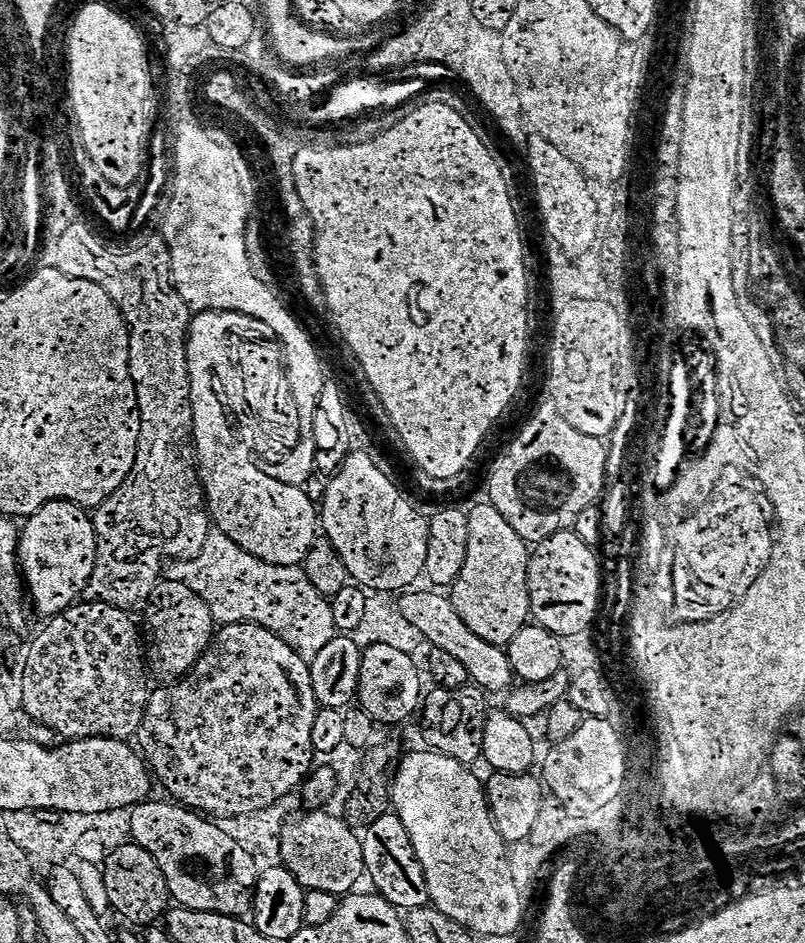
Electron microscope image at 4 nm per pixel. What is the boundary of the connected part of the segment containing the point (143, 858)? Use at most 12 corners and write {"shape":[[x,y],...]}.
{"shape":[[133,842],[108,853],[104,892],[129,920],[169,911],[158,862]]}

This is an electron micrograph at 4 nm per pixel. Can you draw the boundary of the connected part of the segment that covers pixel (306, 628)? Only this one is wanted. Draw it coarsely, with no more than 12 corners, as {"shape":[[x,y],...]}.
{"shape":[[219,530],[166,568],[215,623],[257,624],[311,662],[338,634],[300,566]]}

